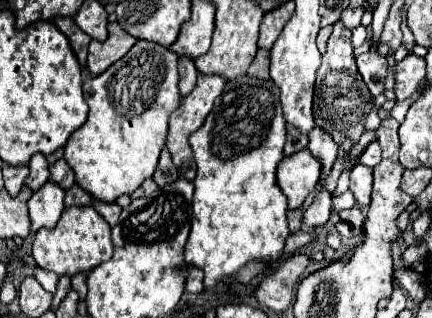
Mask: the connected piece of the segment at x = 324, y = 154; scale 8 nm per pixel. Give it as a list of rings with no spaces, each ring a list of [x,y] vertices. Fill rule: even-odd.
[[[314,127],[308,137],[310,137],[308,149],[314,151],[316,157],[322,161],[322,177],[326,177],[330,173],[334,161],[336,161],[338,145],[334,143],[332,135],[326,129],[322,129],[322,127]]]

